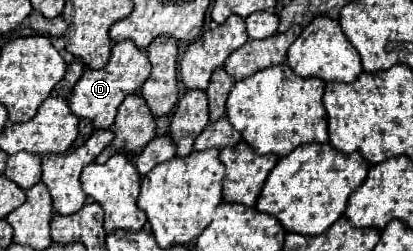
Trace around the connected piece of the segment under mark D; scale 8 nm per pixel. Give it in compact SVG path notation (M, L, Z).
M119 41L111 47L111 59L103 69L85 69L85 73L73 87L69 107L77 117L91 119L93 127L111 129L123 99L131 93L137 93L145 83L145 79L149 77L149 73L151 73L151 61L147 57L147 51L135 47L135 43L131 41Z

